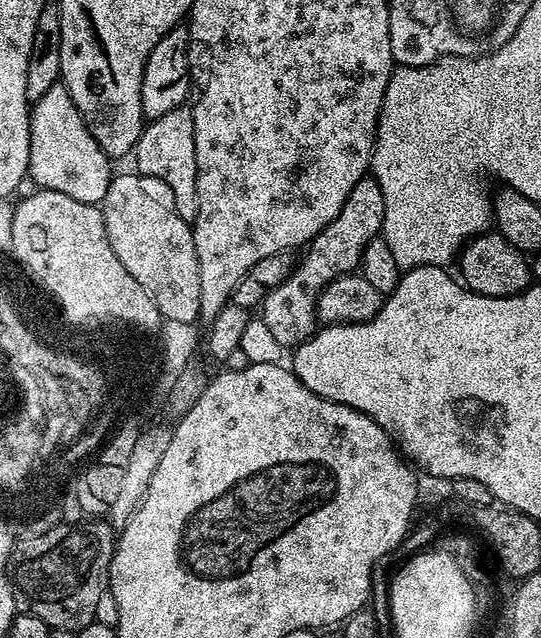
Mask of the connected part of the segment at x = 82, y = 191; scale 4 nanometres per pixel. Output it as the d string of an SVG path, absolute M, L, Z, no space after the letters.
M64 84L51 86L41 98L32 101L29 137L29 176L37 188L59 190L59 194L67 194L67 198L75 198L75 202L100 205L111 179L111 160L99 142L95 142Z

